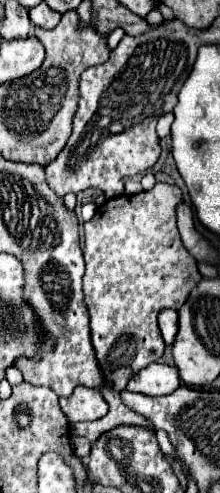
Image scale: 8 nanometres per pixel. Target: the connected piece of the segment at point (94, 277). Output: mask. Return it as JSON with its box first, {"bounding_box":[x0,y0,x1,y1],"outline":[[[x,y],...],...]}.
{"bounding_box":[70,183,202,443],"outline":[[[156,183],[150,191],[142,191],[142,193],[138,193],[138,195],[118,195],[118,197],[108,199],[104,205],[98,207],[96,215],[94,215],[90,221],[84,223],[84,259],[86,259],[86,273],[84,273],[84,279],[82,279],[82,283],[84,283],[84,303],[88,305],[88,313],[90,313],[90,335],[92,335],[92,345],[94,345],[94,349],[96,349],[96,359],[98,359],[100,369],[104,371],[104,375],[114,383],[114,391],[100,389],[102,395],[104,395],[104,399],[106,399],[108,405],[110,405],[110,411],[108,411],[102,419],[94,421],[94,423],[76,423],[76,425],[72,425],[70,429],[72,429],[72,435],[74,435],[74,437],[76,437],[76,435],[78,435],[78,437],[86,437],[88,441],[94,443],[102,433],[106,433],[106,431],[110,431],[110,429],[114,429],[114,427],[118,427],[118,425],[152,427],[142,415],[134,413],[134,411],[128,409],[124,403],[120,403],[118,391],[124,389],[124,383],[128,383],[140,369],[148,367],[150,363],[154,363],[154,361],[158,361],[158,359],[162,357],[162,353],[164,353],[164,341],[162,341],[162,335],[158,333],[158,315],[160,315],[160,311],[162,311],[162,309],[180,311],[180,305],[184,305],[184,301],[188,299],[188,293],[202,281],[202,273],[200,273],[200,269],[198,269],[198,261],[184,249],[182,239],[180,239],[180,233],[178,233],[178,227],[176,227],[176,207],[178,207],[180,201],[182,201],[182,191],[180,191],[176,185]]]}

